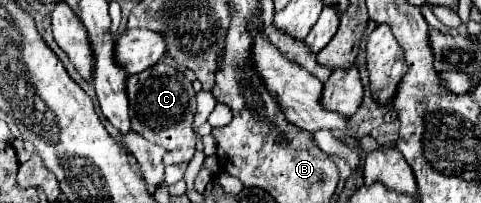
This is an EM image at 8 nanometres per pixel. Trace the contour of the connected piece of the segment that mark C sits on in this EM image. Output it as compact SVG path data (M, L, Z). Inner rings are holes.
M159 63L145 69L139 75L127 79L131 127L135 133L165 147L163 163L189 163L195 155L195 135L193 135L193 115L195 115L195 91L191 81L177 73L171 65Z

